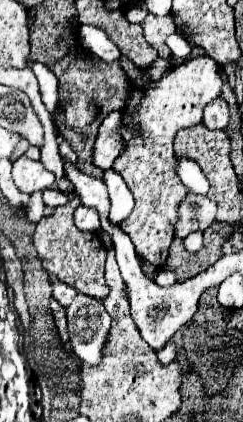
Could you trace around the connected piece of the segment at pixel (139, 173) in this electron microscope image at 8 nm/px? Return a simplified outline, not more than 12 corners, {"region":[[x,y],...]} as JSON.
{"region":[[207,54],[149,88],[113,168],[135,196],[123,230],[163,266],[187,196],[173,136],[223,92]]}

